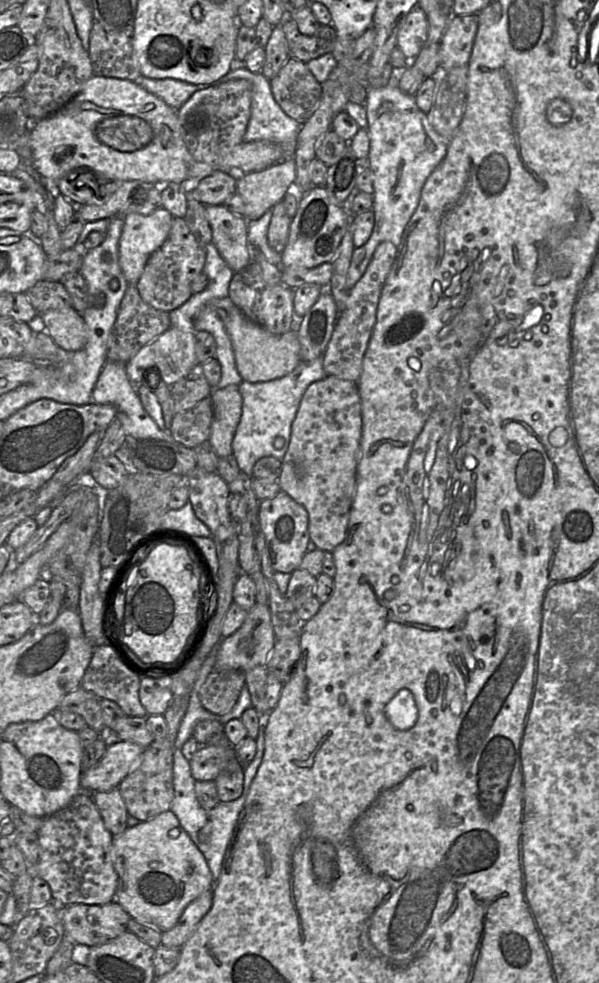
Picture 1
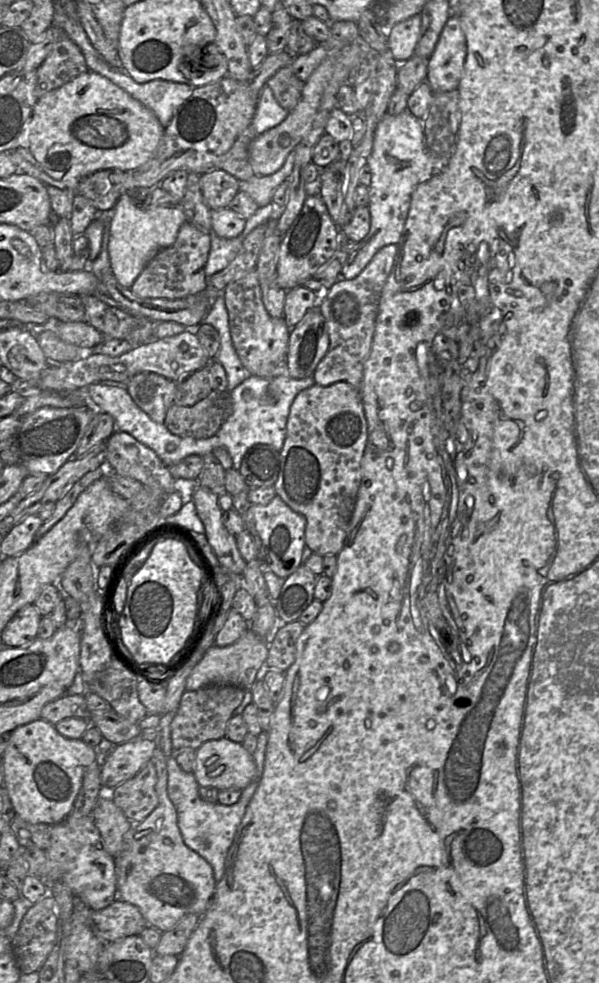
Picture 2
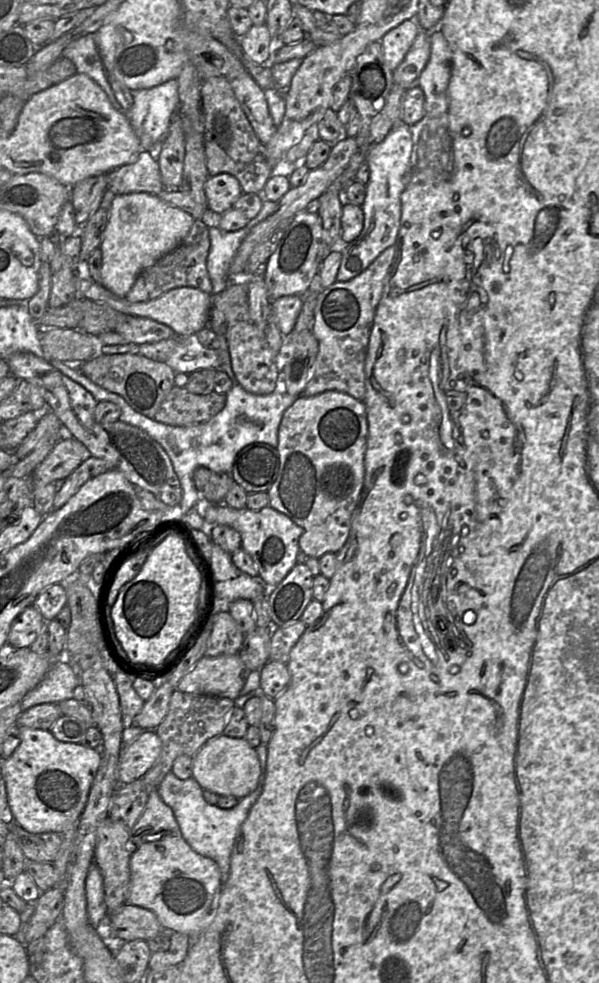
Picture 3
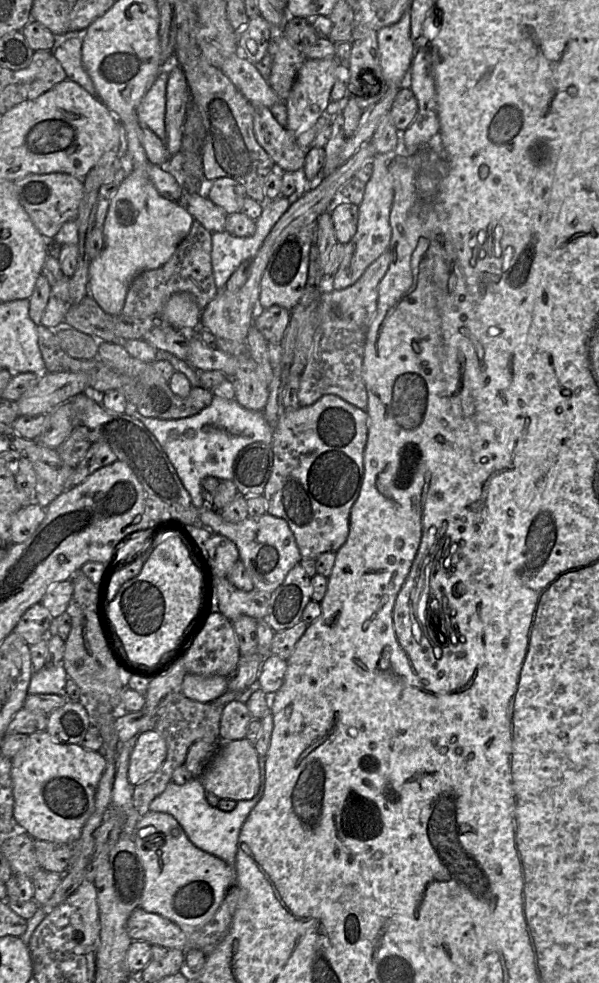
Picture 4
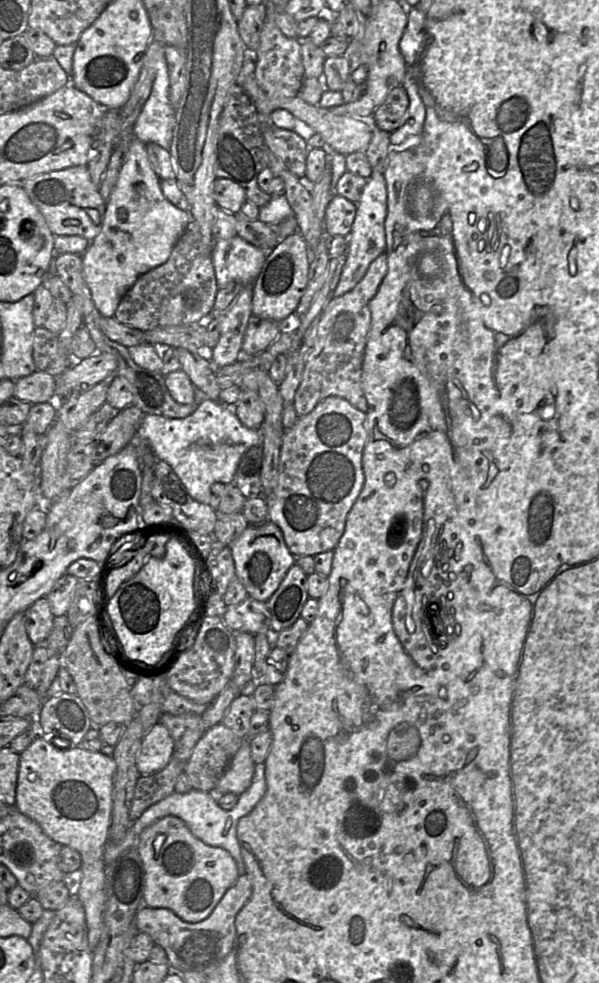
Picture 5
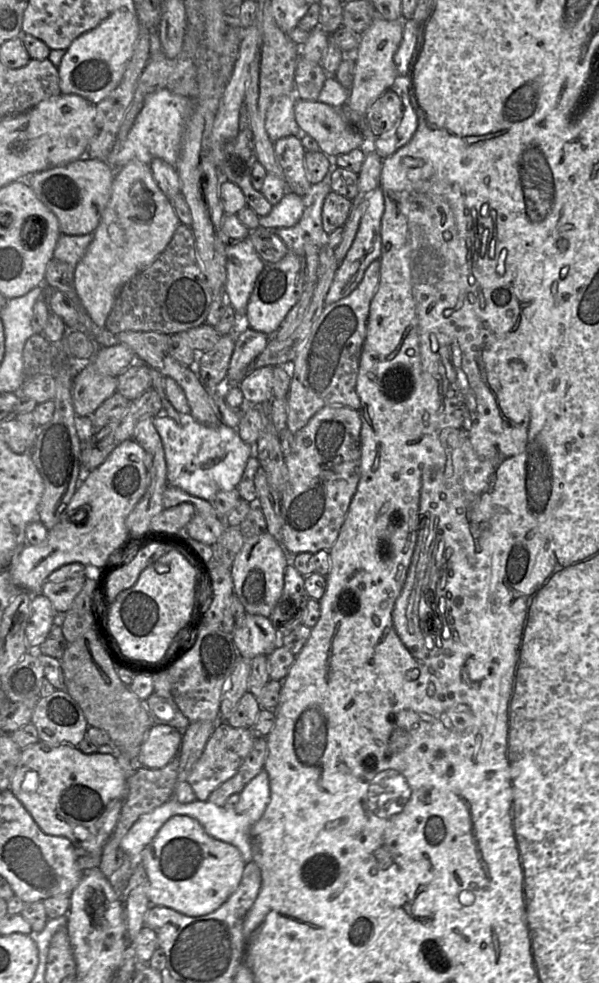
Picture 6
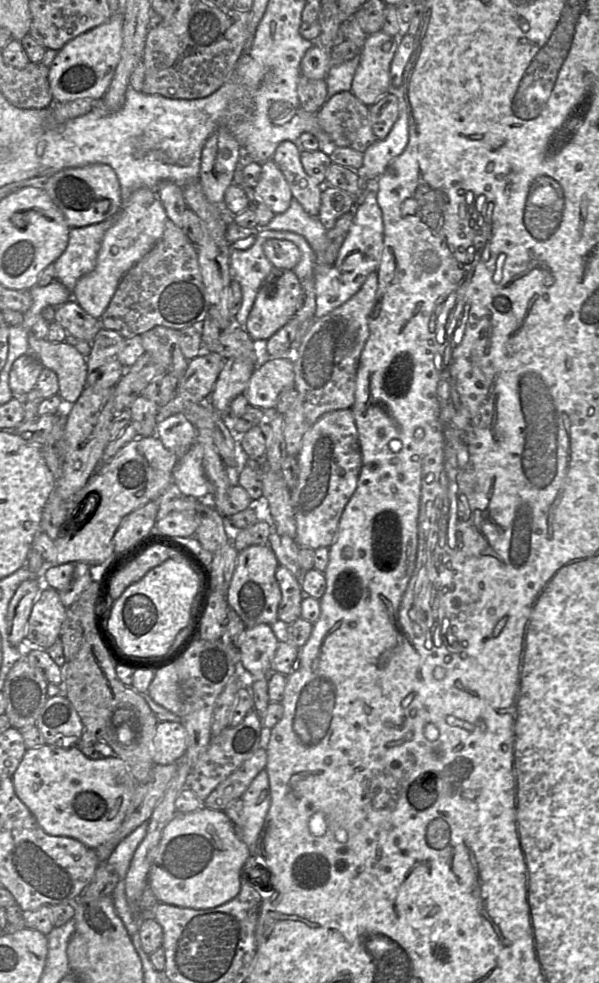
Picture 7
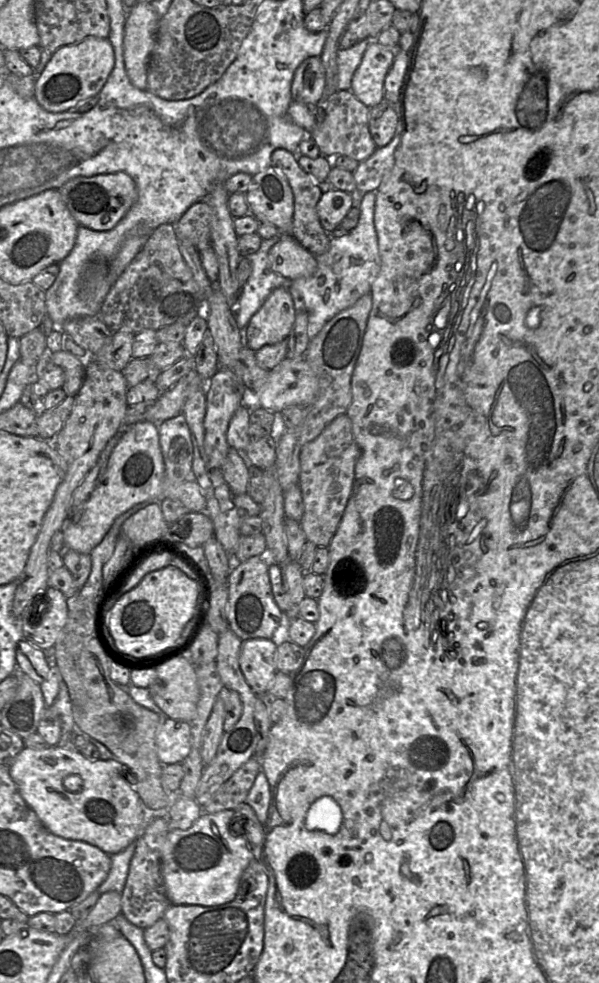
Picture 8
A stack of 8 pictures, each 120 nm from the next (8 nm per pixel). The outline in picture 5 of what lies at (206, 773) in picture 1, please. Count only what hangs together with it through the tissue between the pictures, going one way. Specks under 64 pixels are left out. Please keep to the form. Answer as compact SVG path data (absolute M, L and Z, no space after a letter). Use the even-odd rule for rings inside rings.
M244 739L241 747L233 756L229 766L220 777L216 787L224 794L242 794L251 785L255 763L251 757L251 747L248 739Z

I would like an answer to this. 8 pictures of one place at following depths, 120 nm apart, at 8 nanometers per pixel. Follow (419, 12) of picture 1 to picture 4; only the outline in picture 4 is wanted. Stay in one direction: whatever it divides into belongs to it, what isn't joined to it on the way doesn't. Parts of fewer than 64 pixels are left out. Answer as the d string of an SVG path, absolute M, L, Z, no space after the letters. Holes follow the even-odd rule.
M407 10L397 23L377 31L380 66L388 86L402 86L408 80L412 58L417 50L411 39L410 19L411 13Z

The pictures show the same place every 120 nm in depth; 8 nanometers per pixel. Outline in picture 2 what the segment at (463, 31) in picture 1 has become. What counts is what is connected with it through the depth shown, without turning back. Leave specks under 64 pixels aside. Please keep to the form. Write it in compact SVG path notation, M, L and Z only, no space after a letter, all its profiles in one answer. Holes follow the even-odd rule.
M451 15L430 57L426 82L433 93L458 88L467 57L467 43L457 15Z

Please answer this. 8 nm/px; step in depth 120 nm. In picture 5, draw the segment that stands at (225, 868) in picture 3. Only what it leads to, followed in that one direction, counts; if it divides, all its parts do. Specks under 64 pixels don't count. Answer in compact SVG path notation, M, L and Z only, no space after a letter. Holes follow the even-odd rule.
M265 762L255 764L251 785L246 791L239 795L238 802L230 810L221 808L208 792L195 789L191 789L188 793L183 794L173 792L144 811L144 813L132 823L132 831L136 835L139 835L145 828L163 817L169 815L177 816L186 823L192 834L205 844L227 850L237 863L239 875L242 875L245 873L245 864L237 839L237 825L238 821L243 816L248 815L266 793L265 768Z

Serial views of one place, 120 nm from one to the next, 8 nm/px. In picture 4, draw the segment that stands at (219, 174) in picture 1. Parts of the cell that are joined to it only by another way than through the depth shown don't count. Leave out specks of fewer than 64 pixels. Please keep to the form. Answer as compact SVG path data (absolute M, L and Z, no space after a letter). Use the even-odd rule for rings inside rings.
M228 177L217 178L205 186L205 194L215 205L226 213L240 212L245 194L244 187L236 180Z

